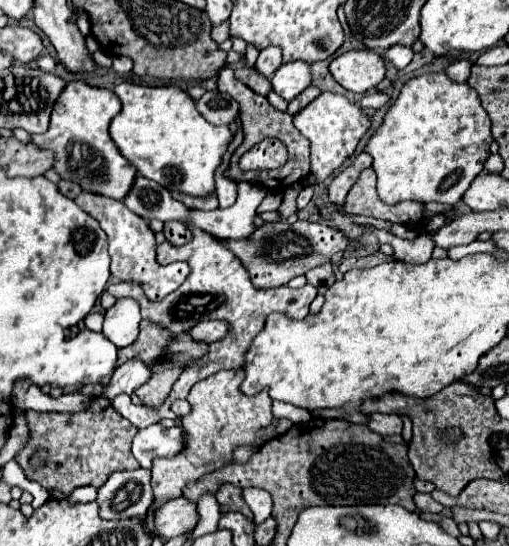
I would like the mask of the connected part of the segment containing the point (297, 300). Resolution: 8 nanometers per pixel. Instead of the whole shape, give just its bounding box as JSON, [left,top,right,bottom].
[108,228,316,428]

